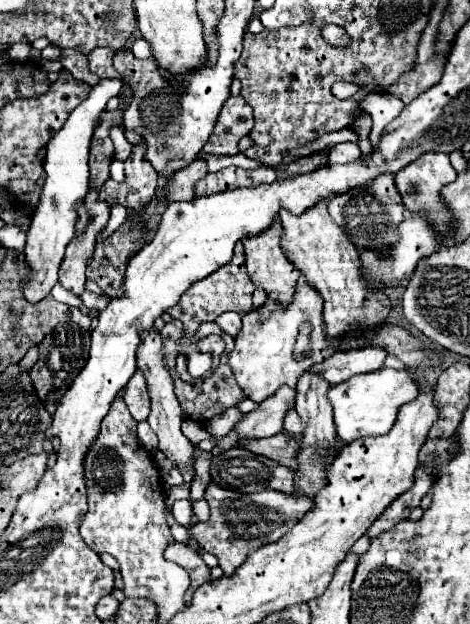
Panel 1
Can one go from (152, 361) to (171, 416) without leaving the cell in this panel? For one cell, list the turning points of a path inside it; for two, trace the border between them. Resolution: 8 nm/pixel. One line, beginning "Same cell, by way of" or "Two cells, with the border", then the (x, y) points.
Same cell, by way of (169, 405)

